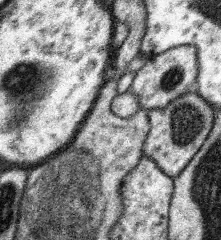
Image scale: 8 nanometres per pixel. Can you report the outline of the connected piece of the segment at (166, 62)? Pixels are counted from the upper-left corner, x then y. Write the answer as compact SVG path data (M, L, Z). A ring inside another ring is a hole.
M184 45L168 49L148 58L144 66L135 73L129 90L138 97L143 110L159 109L190 90L198 76L198 50L196 46Z

